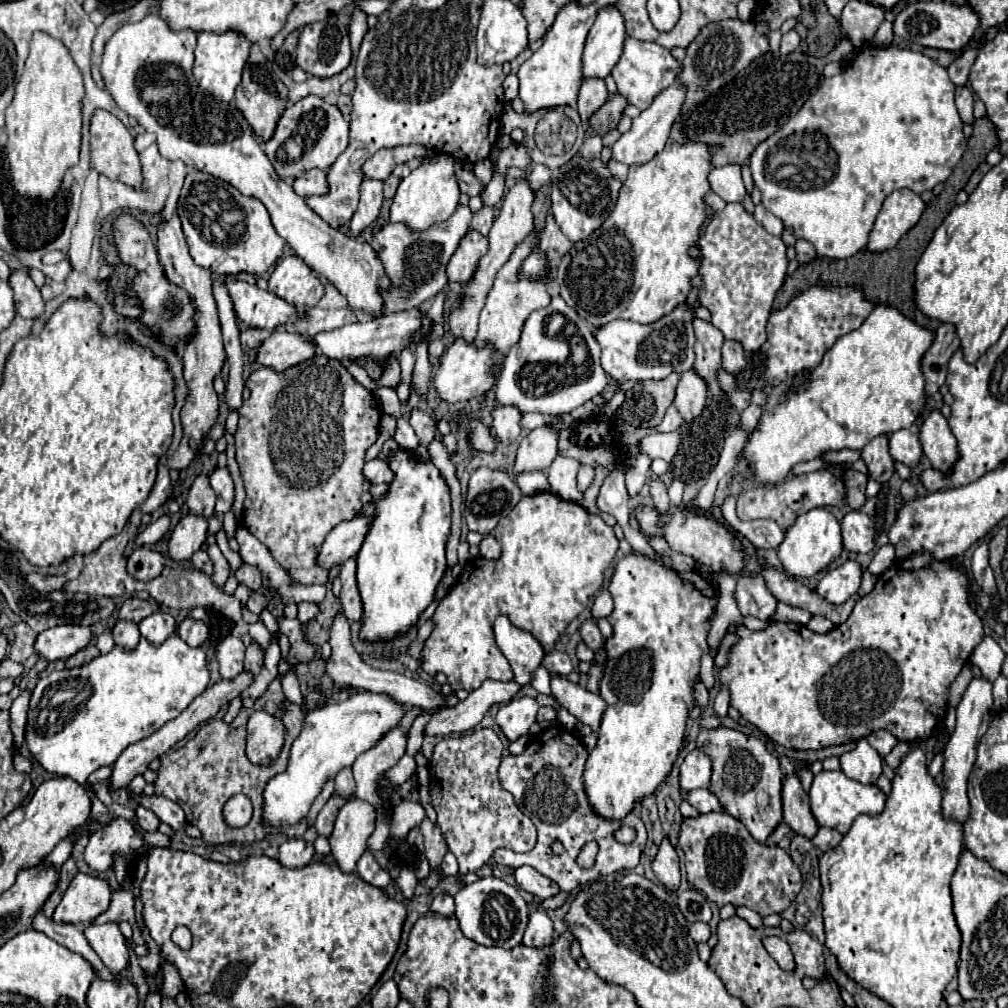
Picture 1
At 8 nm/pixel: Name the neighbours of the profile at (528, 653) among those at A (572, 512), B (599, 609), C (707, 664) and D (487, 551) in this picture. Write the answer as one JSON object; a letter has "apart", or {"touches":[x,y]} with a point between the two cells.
{"A":{"touches":[520,629]},"B":"apart","C":"apart","D":"apart"}

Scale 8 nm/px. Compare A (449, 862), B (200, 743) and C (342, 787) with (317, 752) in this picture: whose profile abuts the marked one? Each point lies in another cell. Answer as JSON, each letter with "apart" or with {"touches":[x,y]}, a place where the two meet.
{"A":"apart","B":{"touches":[277,775]},"C":{"touches":[341,769]}}

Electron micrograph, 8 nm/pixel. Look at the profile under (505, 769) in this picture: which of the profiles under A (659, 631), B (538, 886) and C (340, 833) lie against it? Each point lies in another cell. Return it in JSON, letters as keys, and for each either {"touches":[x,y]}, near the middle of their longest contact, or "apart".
{"A":{"touches":[589,799]},"B":{"touches":[540,873]},"C":"apart"}

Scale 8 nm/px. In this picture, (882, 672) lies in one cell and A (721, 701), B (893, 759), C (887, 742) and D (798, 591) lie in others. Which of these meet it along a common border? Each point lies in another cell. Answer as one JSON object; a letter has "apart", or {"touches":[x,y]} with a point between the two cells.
{"A":{"touches":[729,693]},"B":{"touches":[905,741]},"C":{"touches":[886,731]},"D":{"touches":[849,615]}}

